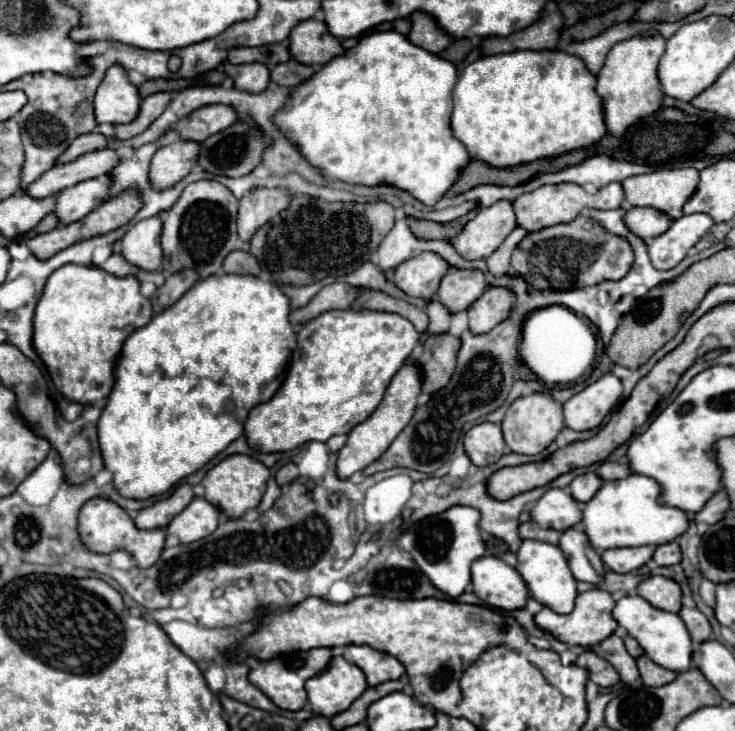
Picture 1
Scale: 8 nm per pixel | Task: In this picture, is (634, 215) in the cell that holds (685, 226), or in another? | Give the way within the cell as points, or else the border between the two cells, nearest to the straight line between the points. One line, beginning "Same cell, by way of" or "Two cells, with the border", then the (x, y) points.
Two cells, with the border (648, 241), (668, 231), (668, 229), (672, 226), (673, 220)

